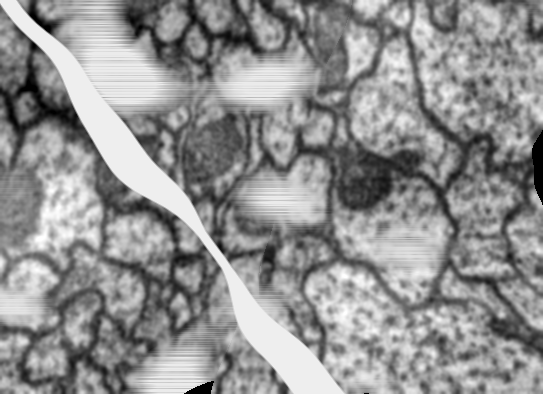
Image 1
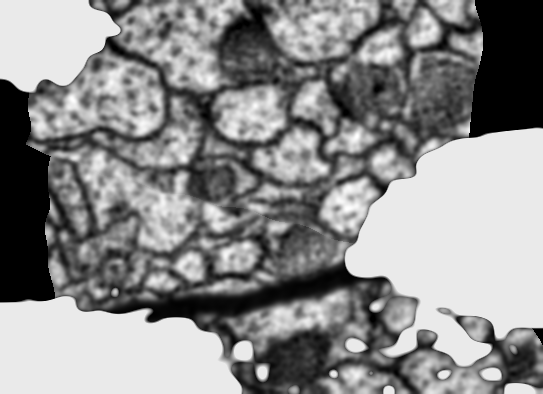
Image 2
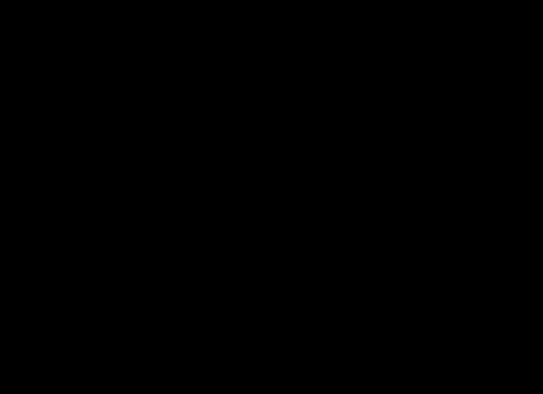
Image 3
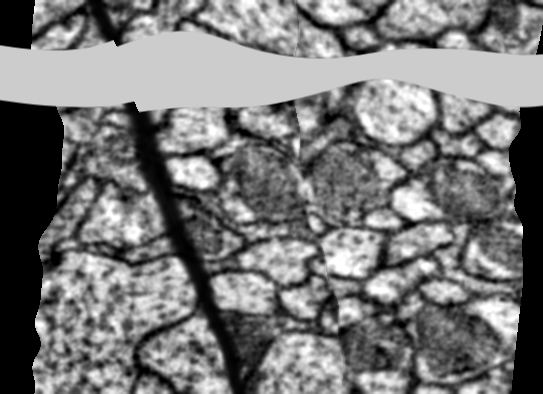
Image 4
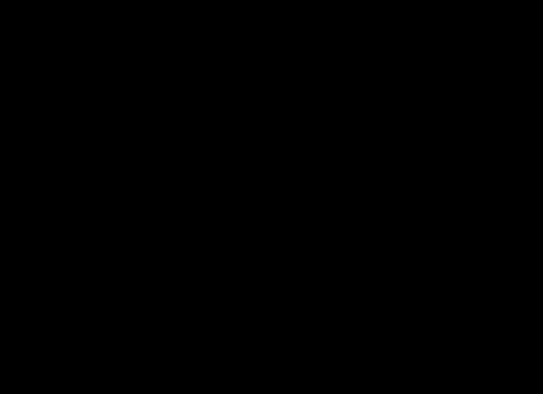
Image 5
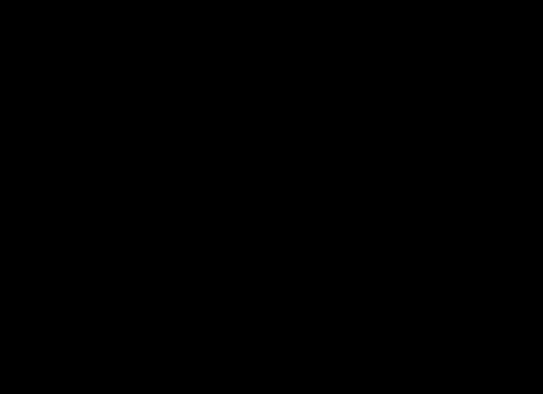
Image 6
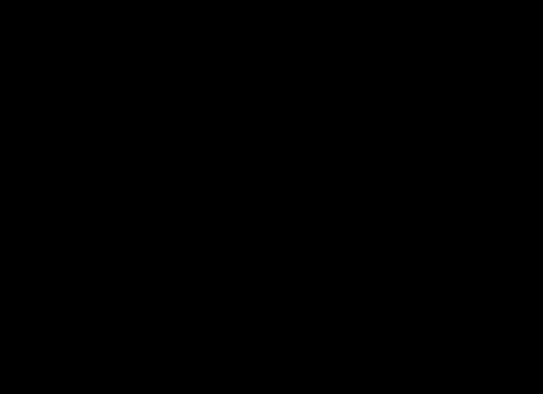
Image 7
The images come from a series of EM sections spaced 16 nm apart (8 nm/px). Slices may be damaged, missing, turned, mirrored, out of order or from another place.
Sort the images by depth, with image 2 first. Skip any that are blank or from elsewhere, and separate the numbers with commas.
2, 4, 1

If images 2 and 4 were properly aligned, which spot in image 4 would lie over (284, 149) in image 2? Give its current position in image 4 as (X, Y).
(272, 267)

